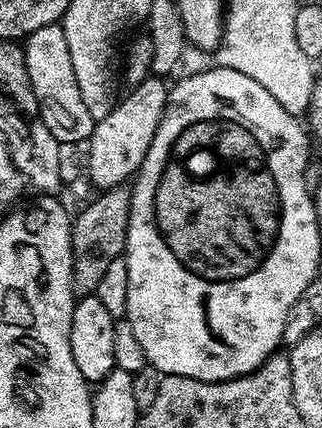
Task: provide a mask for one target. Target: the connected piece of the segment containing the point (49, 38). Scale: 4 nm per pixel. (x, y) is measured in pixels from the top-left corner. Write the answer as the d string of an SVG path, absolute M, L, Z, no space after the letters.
M61 22L44 25L24 40L28 77L32 77L32 89L36 93L38 115L49 131L49 135L62 145L89 140L94 132L96 120L88 113L84 100L80 98L80 85L76 85L76 73L72 70L72 53L68 53L68 37L64 37Z

